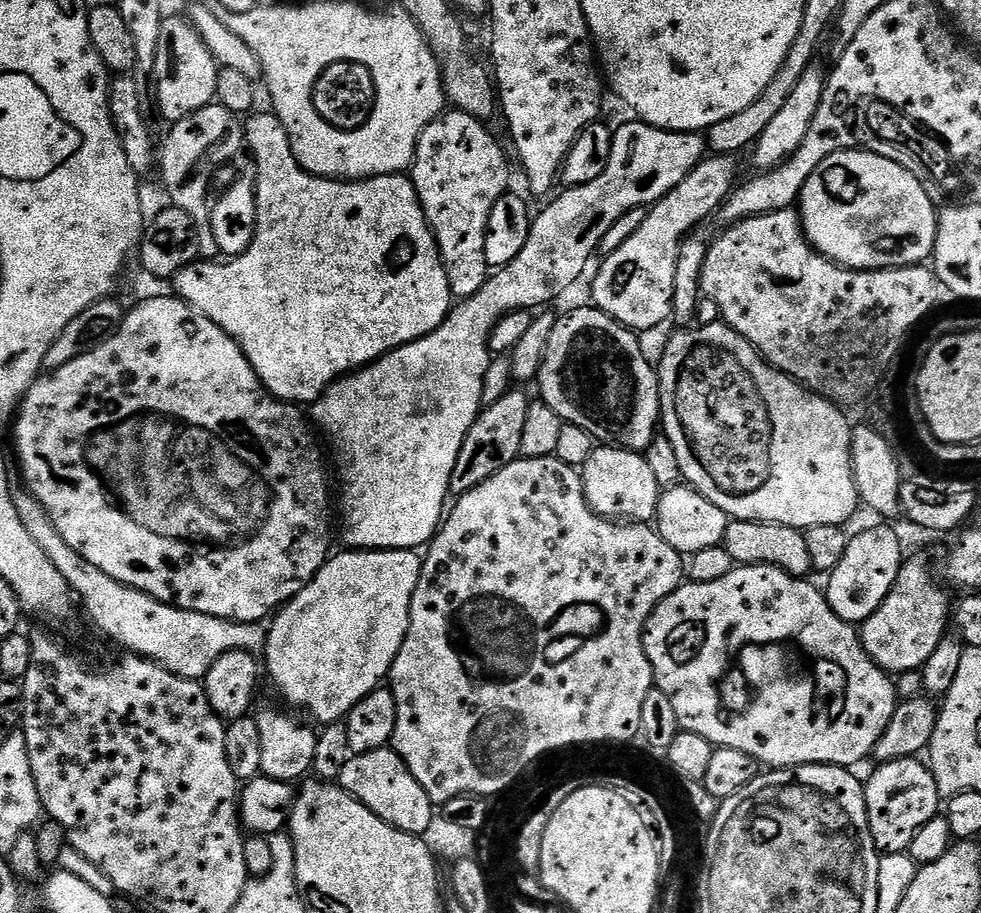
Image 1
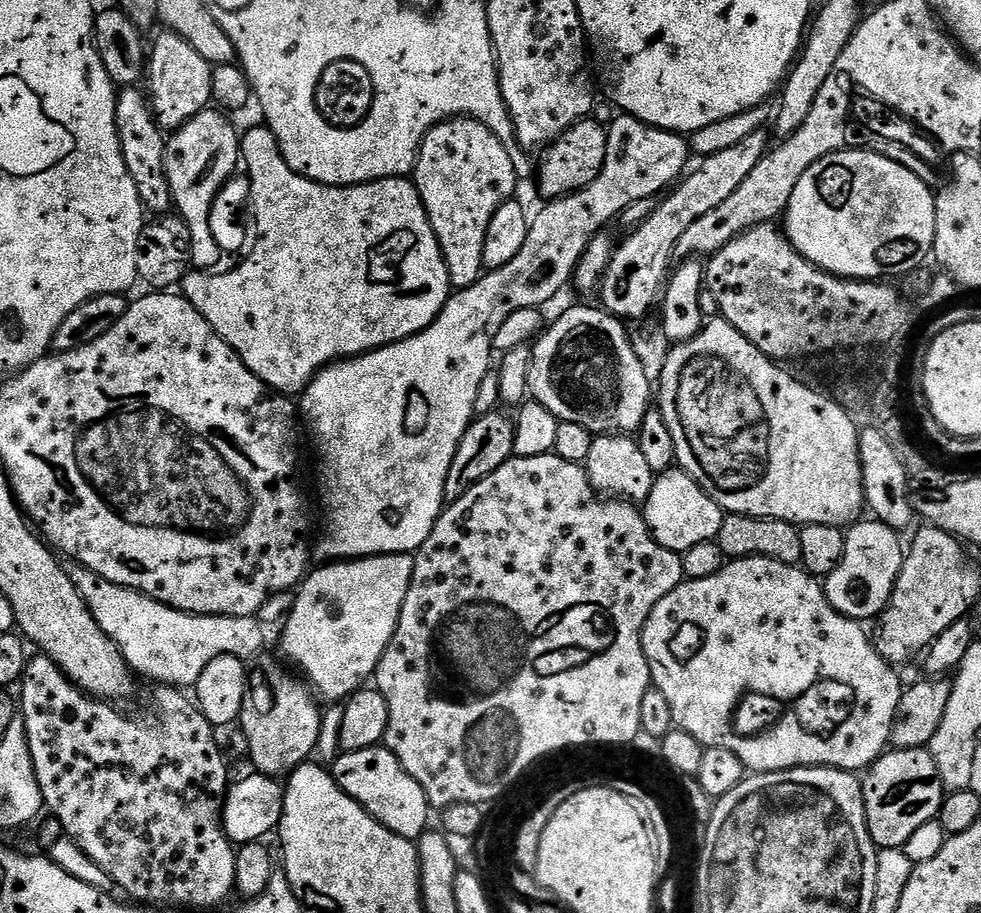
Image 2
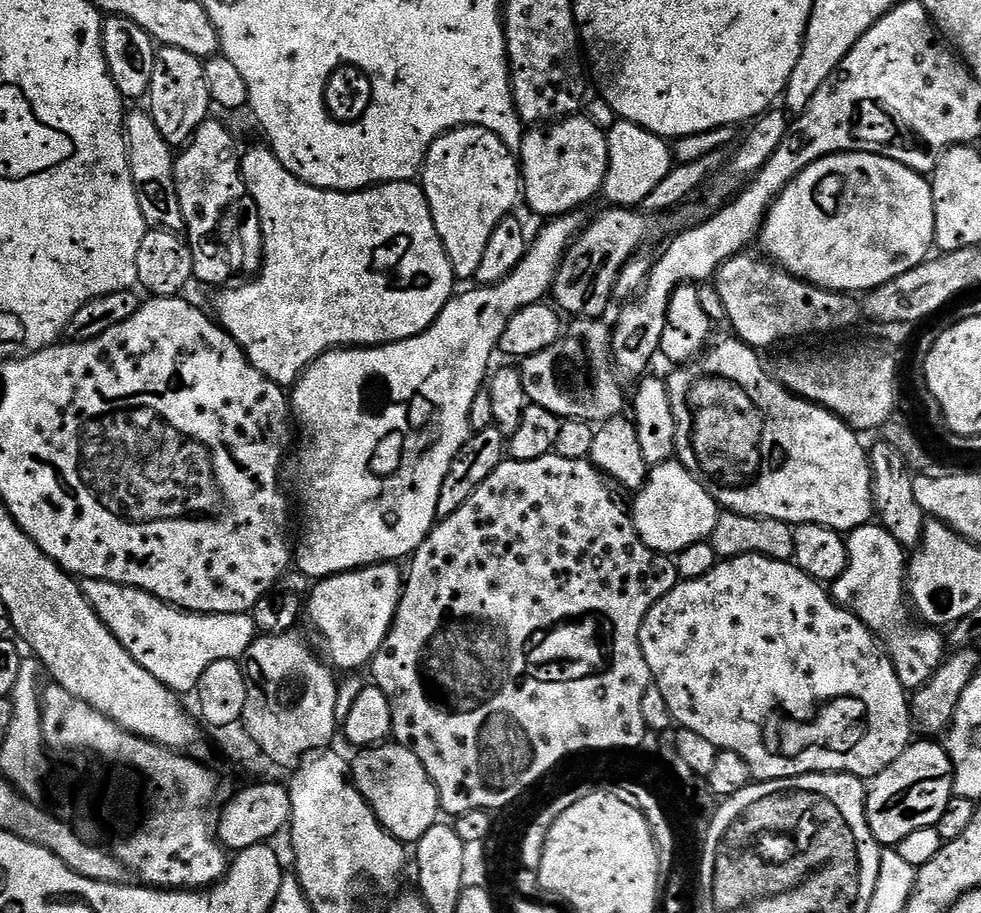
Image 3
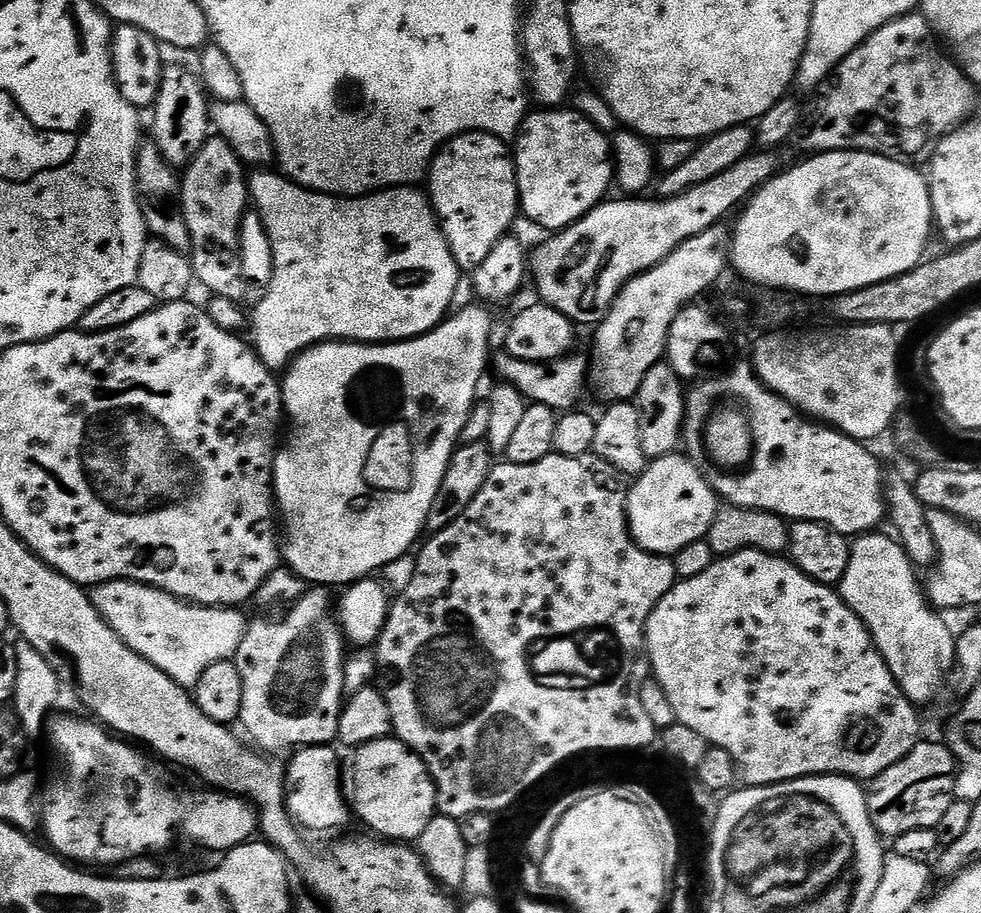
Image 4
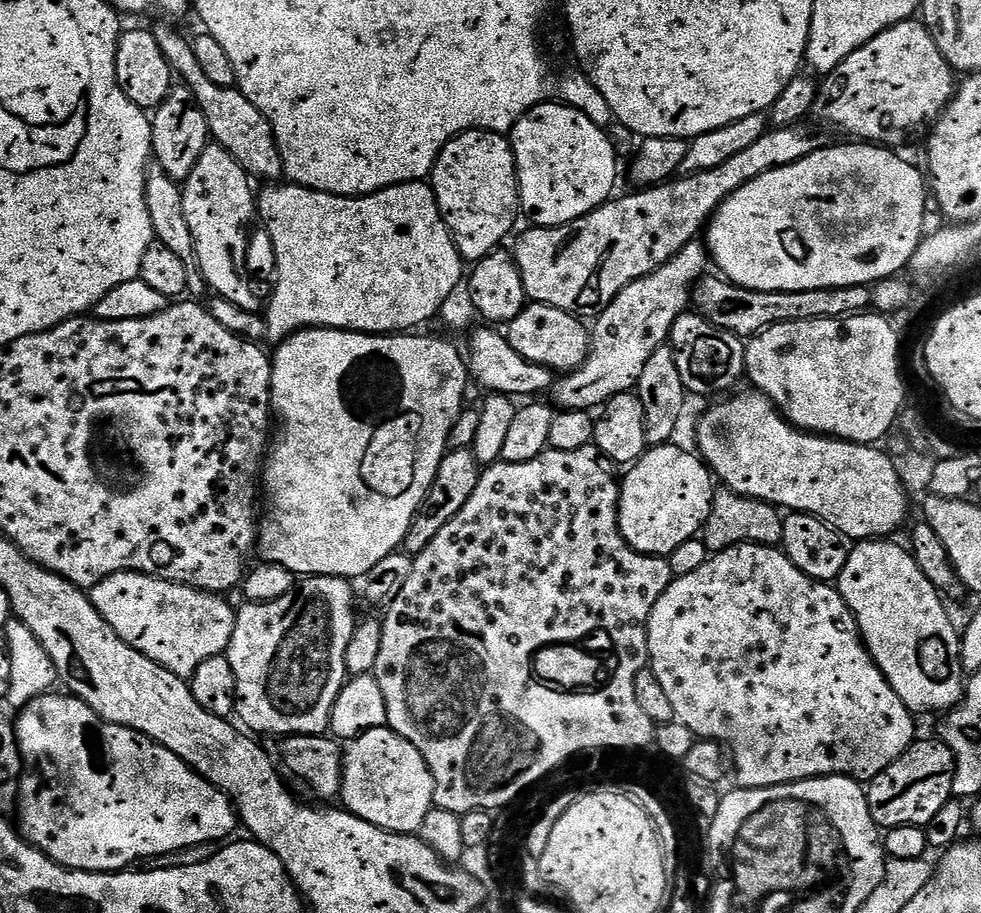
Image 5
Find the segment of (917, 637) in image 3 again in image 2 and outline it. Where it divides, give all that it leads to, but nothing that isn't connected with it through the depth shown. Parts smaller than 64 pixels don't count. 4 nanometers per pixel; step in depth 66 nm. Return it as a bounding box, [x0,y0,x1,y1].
[823,518,906,622]

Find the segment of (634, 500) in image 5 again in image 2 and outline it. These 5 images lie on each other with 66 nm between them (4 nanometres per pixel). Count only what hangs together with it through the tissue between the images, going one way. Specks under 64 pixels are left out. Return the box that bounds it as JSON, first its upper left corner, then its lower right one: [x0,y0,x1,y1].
[642,470,726,554]

